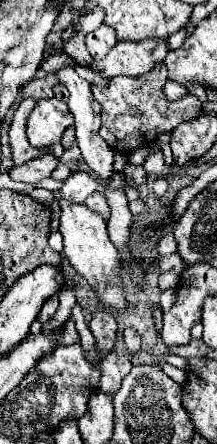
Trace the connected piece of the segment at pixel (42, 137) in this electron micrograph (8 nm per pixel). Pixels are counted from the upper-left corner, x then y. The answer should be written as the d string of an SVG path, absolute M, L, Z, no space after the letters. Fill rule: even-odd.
M55 97L39 99L27 119L27 139L35 149L47 151L51 145L59 143L69 125L73 125L73 115L69 115L65 101Z

